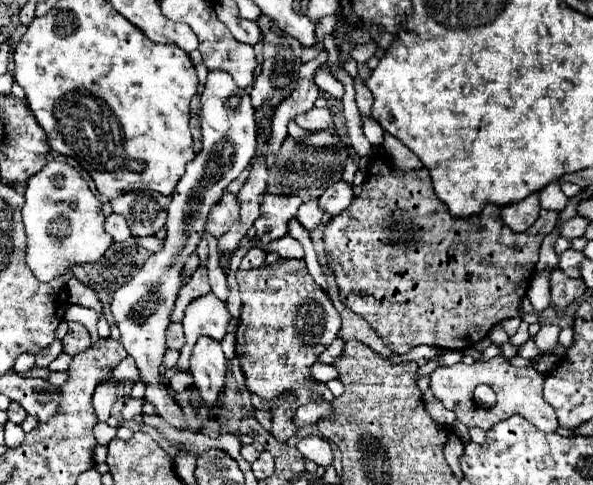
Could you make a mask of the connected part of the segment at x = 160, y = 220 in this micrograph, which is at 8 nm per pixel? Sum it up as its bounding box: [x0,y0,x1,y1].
[111,192,171,236]

